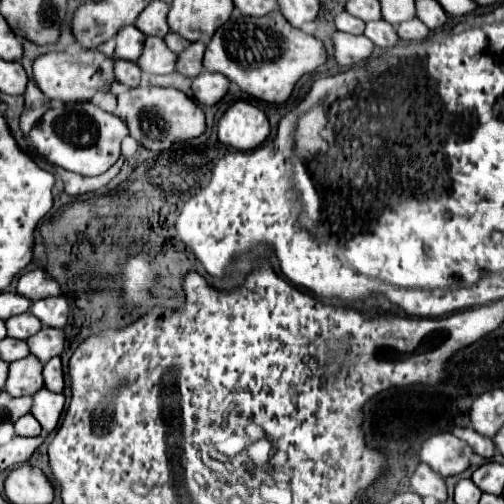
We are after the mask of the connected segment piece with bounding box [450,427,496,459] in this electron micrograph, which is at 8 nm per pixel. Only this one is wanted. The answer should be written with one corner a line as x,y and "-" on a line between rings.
454,427
450,433
456,435
458,439
462,439
462,441
466,441
474,453
478,453
478,455
482,455
482,457
486,457
486,459
490,459
490,457
494,455
494,451
496,451
492,439
478,435
478,433
476,433
474,429
470,429
470,427

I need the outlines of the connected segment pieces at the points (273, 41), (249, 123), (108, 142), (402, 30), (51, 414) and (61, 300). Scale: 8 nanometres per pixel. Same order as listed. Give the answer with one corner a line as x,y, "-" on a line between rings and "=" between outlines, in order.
234,11
230,21
218,27
206,45
202,63
206,71
226,75
244,93
256,99
284,103
290,97
296,81
306,73
314,73
324,61
326,53
322,41
292,27
280,11
268,13
264,17
246,17
=
236,101
232,103
218,121
218,139
224,145
230,145
234,149
256,149
260,147
266,137
270,135
270,123
264,111
258,107
=
76,101
50,107
44,113
42,123
38,123
28,133
28,139
34,145
34,149
40,155
44,155
50,163
78,175
94,177
116,163
116,159
120,157
120,141
126,135
126,123
118,115
108,113
90,101
=
410,19
410,21
404,21
400,25
396,25
396,33
400,39
404,41
422,41
426,35
428,35
428,27
420,21
420,19
=
40,389
38,393
32,395
34,405
32,405
32,415
38,419
42,429
50,433
60,419
60,413
64,409
64,395
62,393
52,393
48,389
=
48,297
32,303
30,313
36,315
44,327
64,327
68,321
68,301
66,297

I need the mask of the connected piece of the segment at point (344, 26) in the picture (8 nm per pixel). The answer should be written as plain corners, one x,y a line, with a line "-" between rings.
346,11
338,13
338,15
334,17
334,23
336,23
336,29
338,29
338,31
344,31
344,33
360,35
360,33
364,31
364,23
362,23
358,17
354,17
354,15
346,13

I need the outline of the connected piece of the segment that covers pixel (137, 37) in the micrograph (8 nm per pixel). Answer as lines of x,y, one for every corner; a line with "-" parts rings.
126,25
116,33
116,57
136,61
140,57
146,35
134,25

